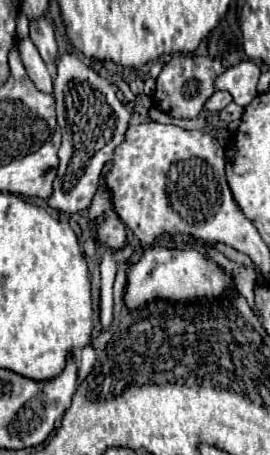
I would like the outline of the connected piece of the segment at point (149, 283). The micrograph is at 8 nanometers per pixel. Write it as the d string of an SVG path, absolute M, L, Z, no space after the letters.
M153 247L147 249L145 255L137 265L131 267L127 275L127 287L125 287L125 303L129 309L135 309L143 303L149 303L153 299L167 299L167 301L179 301L179 303L191 303L201 299L219 299L227 293L227 289L233 289L233 283L229 275L217 267L213 261L205 259L195 249L167 249L167 247Z

